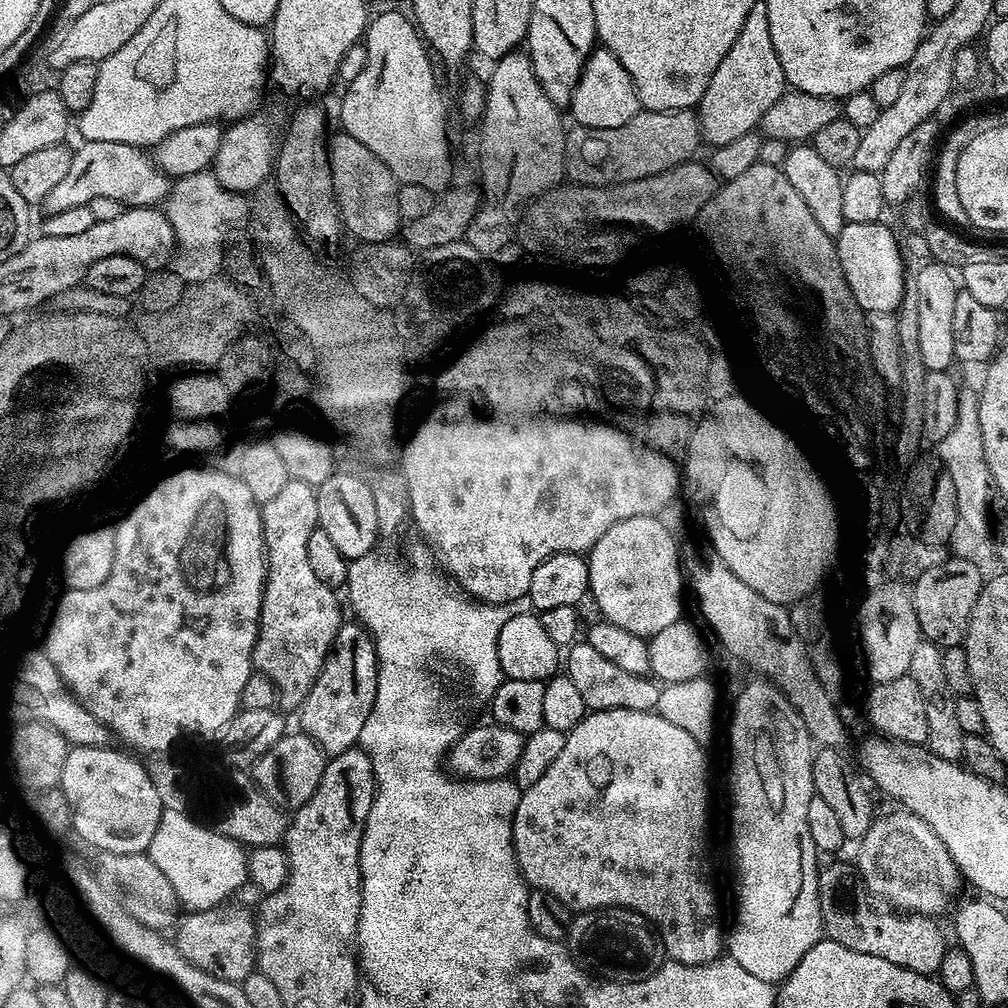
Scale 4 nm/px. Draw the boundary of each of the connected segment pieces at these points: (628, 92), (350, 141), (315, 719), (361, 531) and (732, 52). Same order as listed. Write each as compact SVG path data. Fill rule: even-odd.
M605 46L593 47L588 61L580 72L580 81L572 92L570 109L572 116L579 125L588 128L613 128L624 126L634 118L634 114L642 111L640 99L636 93L634 82L622 62L611 49Z
M349 134L333 135L330 140L330 163L332 185L336 191L336 204L340 207L343 227L365 244L382 244L393 239L401 231L402 217L398 208L400 184L396 173L390 171L386 162Z
M341 623L340 633L336 635L336 640L332 643L332 650L328 653L314 686L298 706L299 727L324 751L325 757L328 758L357 747L362 734L362 726L374 706L376 697L376 648L373 647L371 637L366 629L359 623L351 623Z
M337 471L316 488L320 519L318 527L326 530L326 535L334 542L338 554L342 554L349 562L358 561L369 555L376 544L376 538L381 535L375 506L377 493L366 481L359 478L359 475L349 474L347 471Z
M753 2L750 14L746 14L746 22L742 22L742 34L734 38L734 46L730 46L726 58L722 58L718 70L714 70L714 78L710 78L710 86L706 86L706 94L702 94L700 99L698 119L703 139L707 143L709 140L712 146L719 146L734 142L734 138L742 138L742 134L753 131L763 121L770 106L785 91L782 62L778 62L770 38L768 5Z

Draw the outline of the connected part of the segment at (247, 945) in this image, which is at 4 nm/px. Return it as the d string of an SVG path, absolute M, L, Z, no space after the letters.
M223 902L212 909L188 912L175 925L175 932L174 943L182 958L214 978L240 984L254 971L256 922L247 907L236 902Z

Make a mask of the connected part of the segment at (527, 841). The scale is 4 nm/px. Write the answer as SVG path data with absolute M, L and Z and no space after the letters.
M602 710L601 712L589 711L582 718L582 722L578 722L578 726L574 726L564 738L564 745L558 758L554 758L550 770L546 770L546 774L542 774L542 778L538 778L538 782L534 782L534 786L523 789L520 793L520 801L516 807L516 813L512 819L512 845L516 851L516 861L520 867L520 873L524 875L525 881L535 891L545 892L553 896L559 904L564 905L565 909L575 910L576 912L585 912L591 908L629 908L638 914L642 914L648 919L648 923L658 933L659 943L668 951L666 954L668 960L677 960L680 964L702 964L707 963L719 957L722 952L722 928L720 932L720 908L716 905L716 892L712 889L712 876L708 873L708 856L704 851L708 848L708 760L704 757L705 749L698 742L694 742L694 738L690 738L690 734L686 734L686 730L679 729L678 726L671 725L666 722L656 711L639 712L638 710Z

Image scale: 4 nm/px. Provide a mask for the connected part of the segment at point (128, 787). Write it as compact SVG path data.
M72 746L64 759L58 787L70 798L72 827L100 852L147 853L165 807L154 786L149 769L132 756L115 752L112 746L81 748Z

